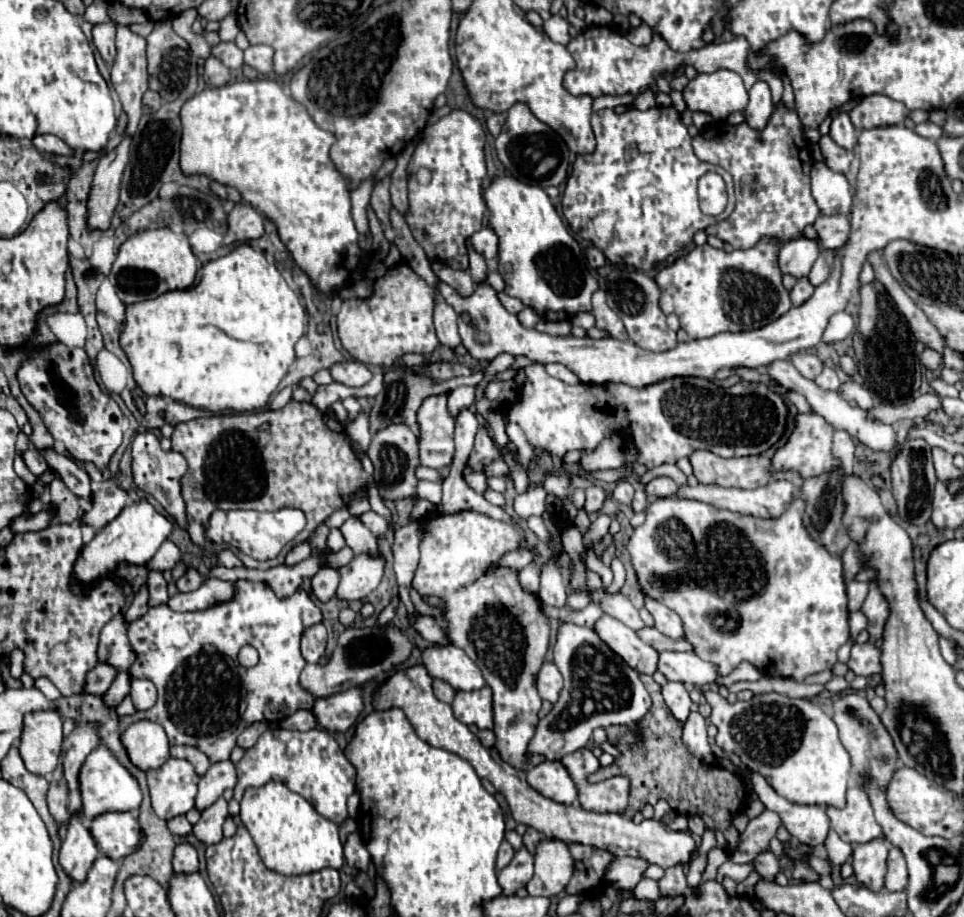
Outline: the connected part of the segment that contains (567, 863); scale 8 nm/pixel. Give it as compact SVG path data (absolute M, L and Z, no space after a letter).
M543 839L535 853L535 875L527 885L529 895L555 897L573 877L573 857L569 847L557 839Z

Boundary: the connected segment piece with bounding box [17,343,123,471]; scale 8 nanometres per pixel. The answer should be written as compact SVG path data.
M63 343L51 345L35 359L27 359L17 377L23 395L41 411L55 441L61 441L73 459L91 461L101 471L107 469L123 439L123 413L115 399L97 385L95 369L85 349L71 349Z

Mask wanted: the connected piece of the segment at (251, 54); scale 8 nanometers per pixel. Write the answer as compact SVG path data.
M253 45L245 51L245 63L255 67L259 73L263 75L271 75L273 73L273 47L269 45Z

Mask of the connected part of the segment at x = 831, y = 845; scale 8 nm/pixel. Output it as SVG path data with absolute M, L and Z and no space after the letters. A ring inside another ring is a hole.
M831 829L825 841L825 851L827 851L827 859L831 861L831 865L843 865L851 859L853 855L853 847L845 841L841 841L841 837Z

